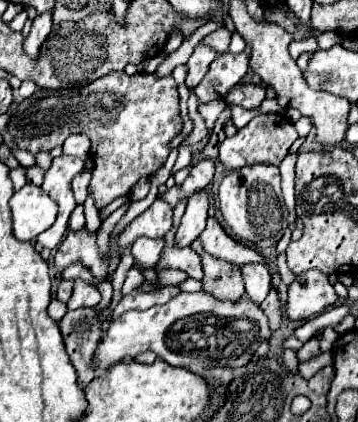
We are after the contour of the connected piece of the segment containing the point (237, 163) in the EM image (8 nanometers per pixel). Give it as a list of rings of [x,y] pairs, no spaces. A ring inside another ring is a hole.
[[[282,115],[280,121],[272,123],[264,117],[258,117],[254,121],[250,121],[246,127],[238,129],[238,133],[230,139],[224,139],[220,145],[220,161],[228,171],[236,171],[248,165],[256,165],[256,163],[266,163],[266,165],[280,165],[282,159],[288,155],[290,145],[298,139],[298,133],[292,125],[292,121],[288,117]]]

